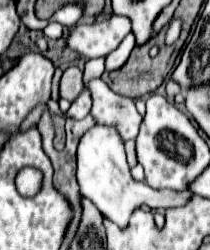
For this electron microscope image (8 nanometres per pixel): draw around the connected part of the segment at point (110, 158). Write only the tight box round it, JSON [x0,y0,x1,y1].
[76,126,194,228]

